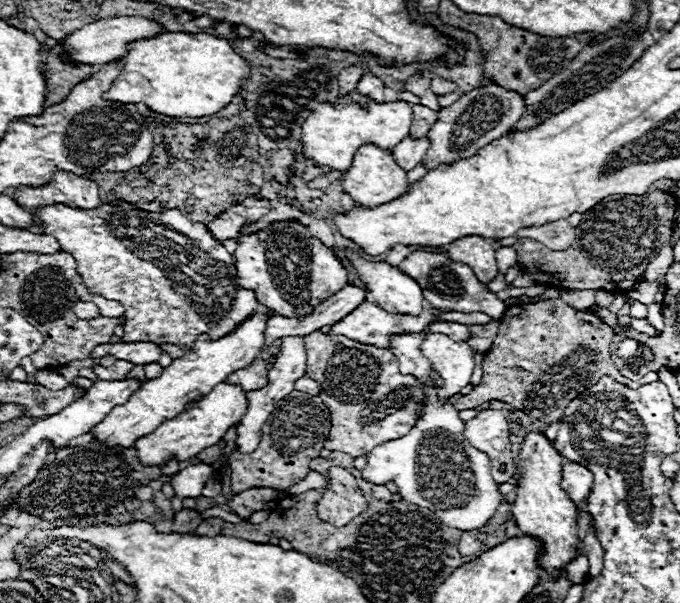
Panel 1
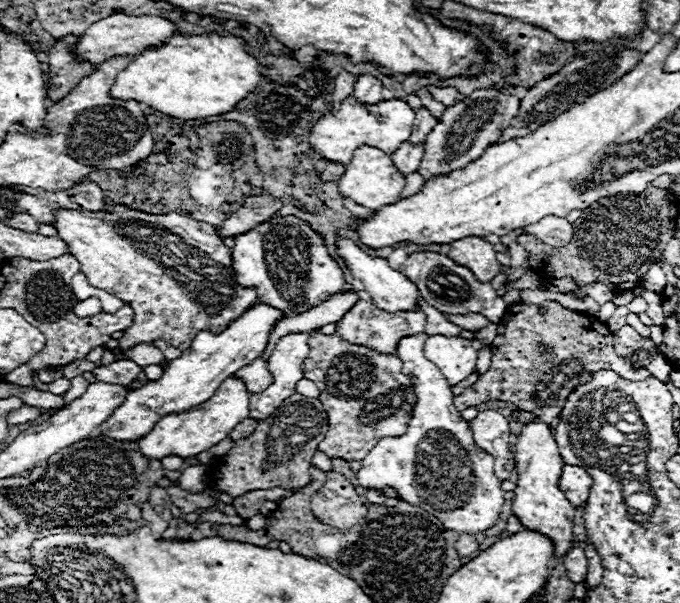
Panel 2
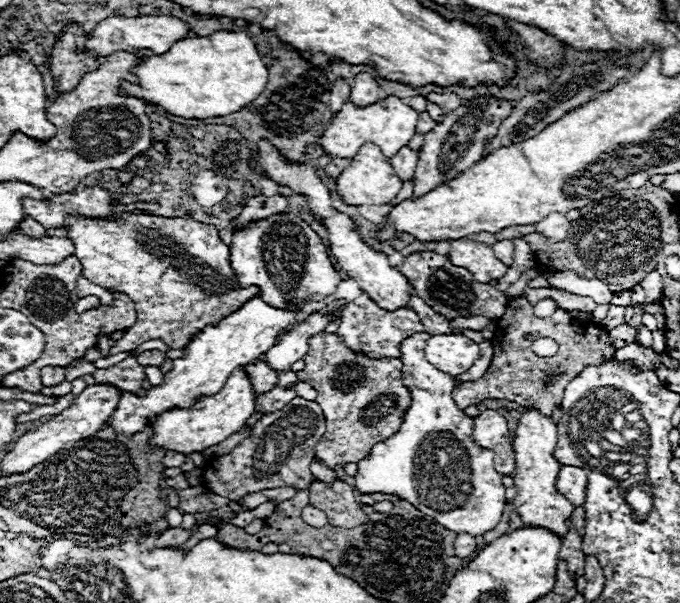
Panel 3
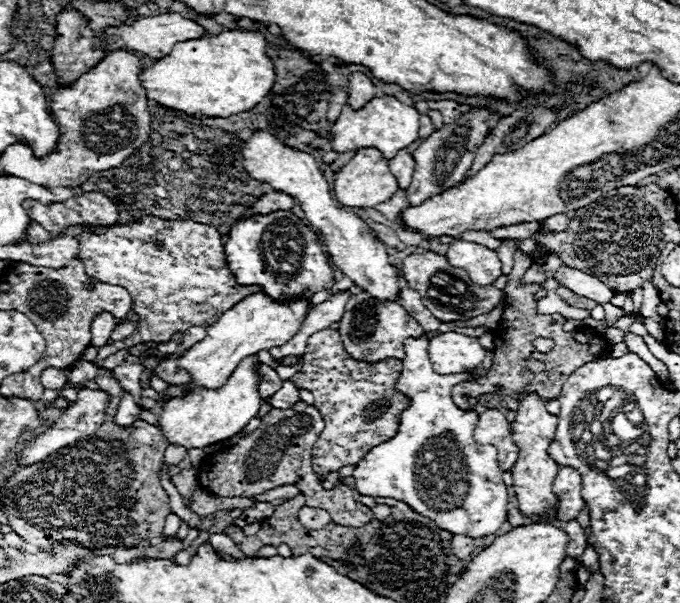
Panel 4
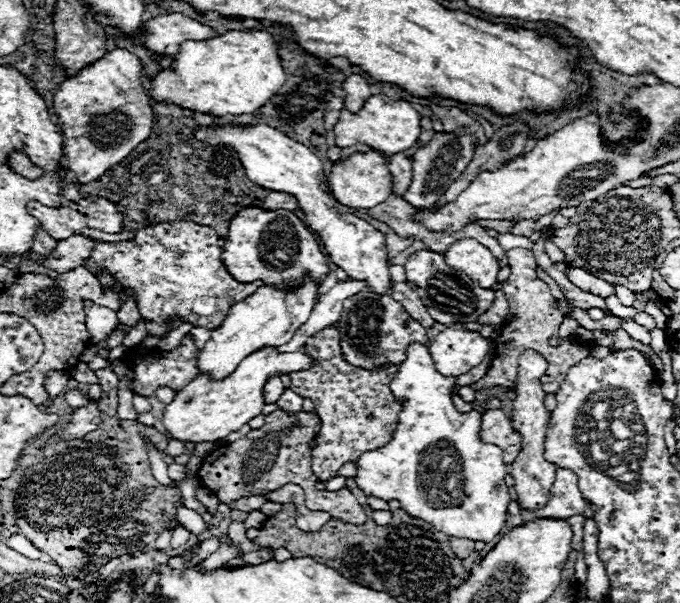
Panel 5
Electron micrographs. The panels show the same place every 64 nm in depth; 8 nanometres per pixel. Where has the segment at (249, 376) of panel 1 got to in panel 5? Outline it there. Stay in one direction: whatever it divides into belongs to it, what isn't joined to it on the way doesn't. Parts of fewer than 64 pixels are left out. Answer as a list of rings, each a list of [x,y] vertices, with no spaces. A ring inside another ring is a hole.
[[[270,378],[270,382],[266,382],[266,386],[264,386],[264,398],[266,398],[266,404],[274,404],[274,402],[280,398],[282,390],[284,390],[282,380],[280,380],[280,378]]]

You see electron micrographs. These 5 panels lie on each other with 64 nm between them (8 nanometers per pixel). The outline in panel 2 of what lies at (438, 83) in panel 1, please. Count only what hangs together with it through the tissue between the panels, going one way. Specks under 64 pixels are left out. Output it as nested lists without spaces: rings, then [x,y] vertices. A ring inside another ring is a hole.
[[[430,86],[428,88],[430,90],[430,94],[438,100],[438,102],[442,102],[444,106],[452,106],[452,104],[456,104],[458,102],[458,90],[456,88],[438,88],[438,86]]]

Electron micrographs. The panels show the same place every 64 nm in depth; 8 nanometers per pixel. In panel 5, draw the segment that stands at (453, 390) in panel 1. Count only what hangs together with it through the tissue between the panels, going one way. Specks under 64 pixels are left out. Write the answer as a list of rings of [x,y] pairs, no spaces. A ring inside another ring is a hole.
[[[446,328],[428,344],[434,366],[442,376],[466,374],[484,360],[490,348],[492,344],[478,332],[468,332],[462,328]]]

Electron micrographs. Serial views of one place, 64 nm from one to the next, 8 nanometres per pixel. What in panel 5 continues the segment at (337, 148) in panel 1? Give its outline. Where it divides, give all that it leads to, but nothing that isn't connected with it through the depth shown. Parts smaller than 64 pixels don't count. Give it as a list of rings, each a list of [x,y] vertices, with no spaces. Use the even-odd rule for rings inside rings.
[[[370,96],[360,112],[352,114],[346,108],[340,114],[340,120],[334,126],[336,146],[348,148],[354,144],[366,144],[386,156],[394,156],[410,148],[420,136],[420,114],[408,102],[386,102],[386,96]]]

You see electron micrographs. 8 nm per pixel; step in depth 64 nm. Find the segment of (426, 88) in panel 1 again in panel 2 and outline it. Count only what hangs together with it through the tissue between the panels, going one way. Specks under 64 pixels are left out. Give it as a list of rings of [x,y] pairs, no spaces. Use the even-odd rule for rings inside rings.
[[[422,86],[418,92],[416,92],[416,96],[420,96],[422,98],[422,104],[438,118],[442,112],[444,112],[444,104],[440,104],[440,102],[436,102],[432,96],[430,96],[430,92],[426,90],[426,86]]]

